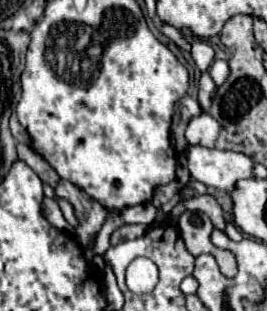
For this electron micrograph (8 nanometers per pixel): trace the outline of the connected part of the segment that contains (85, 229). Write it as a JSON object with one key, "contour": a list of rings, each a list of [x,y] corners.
{"contour":[[[61,180],[57,184],[55,196],[67,198],[73,204],[75,214],[79,218],[79,228],[75,228],[75,234],[77,234],[81,246],[87,248],[89,238],[99,232],[99,228],[107,216],[107,210],[101,204],[97,204],[97,200],[93,200],[91,196],[81,192],[81,188],[69,184],[67,180]]]}

